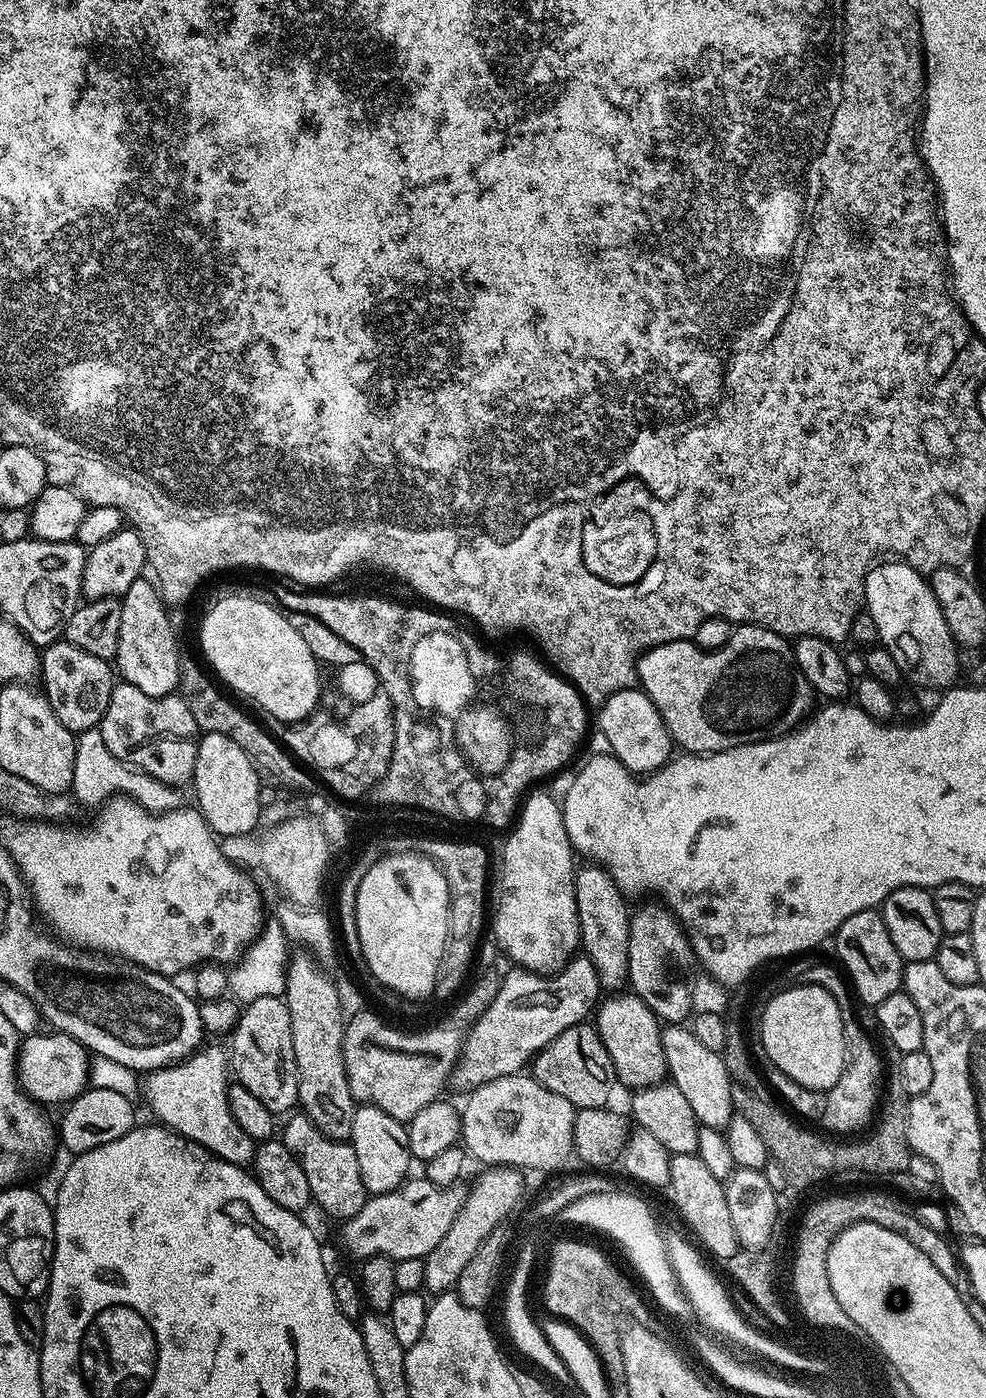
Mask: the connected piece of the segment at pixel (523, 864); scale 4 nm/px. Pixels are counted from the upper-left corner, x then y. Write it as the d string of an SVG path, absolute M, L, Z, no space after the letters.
M535 792L519 805L513 832L504 844L500 897L496 900L496 917L490 920L490 932L496 935L501 950L513 960L513 965L529 972L551 974L563 968L580 948L576 905L578 860L566 834L564 809L557 797L555 800L544 792Z

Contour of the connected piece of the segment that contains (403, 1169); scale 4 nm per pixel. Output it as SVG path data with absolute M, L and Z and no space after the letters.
M369 1104L359 1105L354 1114L350 1143L354 1154L358 1154L358 1170L369 1194L393 1192L409 1179L408 1167L413 1167L414 1161L408 1149L408 1130L401 1121L386 1114L386 1110L378 1110L378 1106Z

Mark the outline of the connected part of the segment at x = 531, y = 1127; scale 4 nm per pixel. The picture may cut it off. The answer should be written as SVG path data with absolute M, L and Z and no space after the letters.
M517 1074L496 1078L478 1085L467 1093L464 1108L460 1112L460 1140L469 1157L472 1156L480 1166L503 1166L525 1170L524 1168L541 1168L548 1172L551 1168L560 1168L573 1155L572 1135L574 1134L574 1118L577 1109L562 1094L554 1094L554 1090L546 1090L531 1074Z

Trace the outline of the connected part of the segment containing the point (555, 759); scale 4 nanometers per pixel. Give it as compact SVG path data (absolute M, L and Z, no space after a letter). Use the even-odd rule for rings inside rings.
M559 676L557 680L536 680L532 688L535 692L544 692L544 700L552 700L552 704L548 704L547 709L548 740L544 740L544 744L541 748L536 748L536 752L524 752L524 756L520 756L520 764L513 762L512 772L504 776L504 780L506 775L508 776L508 788L519 790L521 793L536 786L531 784L554 775L571 758L572 751L579 746L580 739L588 728L587 722L584 721L586 704L576 704L576 699L581 696L580 691L569 680L564 679L563 676ZM556 708L560 708L560 712L556 712Z

